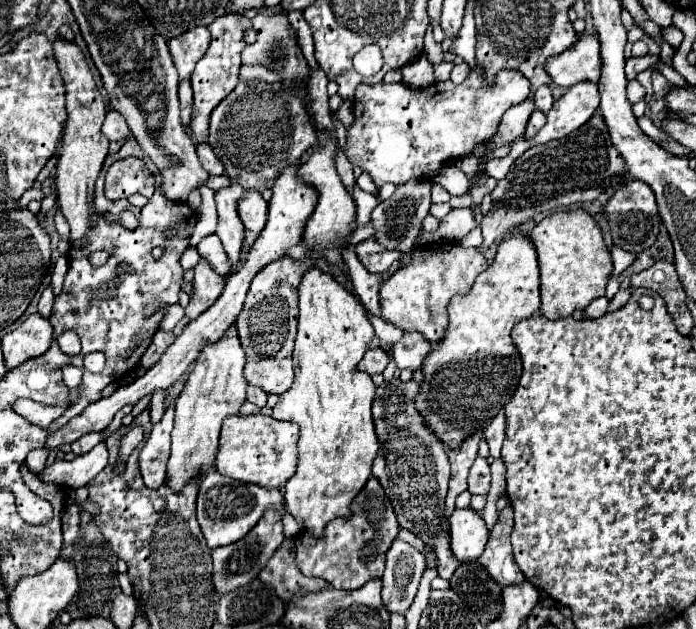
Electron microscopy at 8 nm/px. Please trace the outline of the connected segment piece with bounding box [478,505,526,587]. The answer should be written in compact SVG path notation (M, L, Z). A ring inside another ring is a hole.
M508 505L500 517L496 527L492 529L492 555L482 555L478 563L496 579L500 585L522 585L526 579L524 573L518 569L518 565L512 559L512 545L510 545L510 533L512 533L512 507Z

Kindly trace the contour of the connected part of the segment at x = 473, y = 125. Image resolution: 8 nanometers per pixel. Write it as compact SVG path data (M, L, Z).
M472 65L460 85L446 81L428 89L410 89L406 83L360 83L354 97L354 121L348 127L342 153L354 167L366 171L376 187L432 177L442 167L490 141L502 115L512 105L526 101L528 95L530 81L522 73L502 69L496 73L494 83L488 83L480 65Z

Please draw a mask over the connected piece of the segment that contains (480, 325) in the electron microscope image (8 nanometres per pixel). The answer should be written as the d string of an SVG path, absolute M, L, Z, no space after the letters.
M514 233L506 237L498 245L498 253L494 263L480 273L480 277L474 281L468 293L454 297L448 305L448 327L444 337L438 341L436 349L432 349L424 363L422 373L424 379L420 383L420 393L416 395L416 407L418 413L422 413L426 427L448 447L454 449L454 445L462 445L470 433L484 431L488 423L502 411L504 403L510 401L514 395L514 389L522 375L522 361L520 353L514 347L510 339L510 331L516 323L522 319L538 313L540 309L540 273L538 273L538 259L536 249L528 237L522 233Z

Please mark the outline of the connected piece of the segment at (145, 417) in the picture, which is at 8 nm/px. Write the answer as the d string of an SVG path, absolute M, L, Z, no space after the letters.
M146 409L146 411L142 411L134 421L132 421L132 425L140 425L140 427L144 427L144 437L148 439L150 437L150 431L152 431L152 421L150 421L150 411Z

